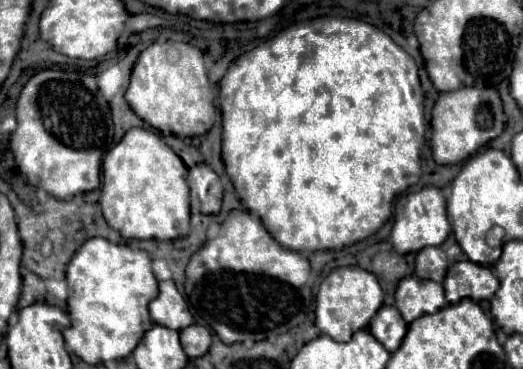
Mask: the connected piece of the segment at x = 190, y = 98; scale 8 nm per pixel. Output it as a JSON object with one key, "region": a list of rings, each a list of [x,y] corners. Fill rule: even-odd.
{"region":[[[152,43],[132,69],[126,101],[134,113],[162,135],[196,137],[214,123],[214,93],[206,75],[202,51],[190,43]]]}

